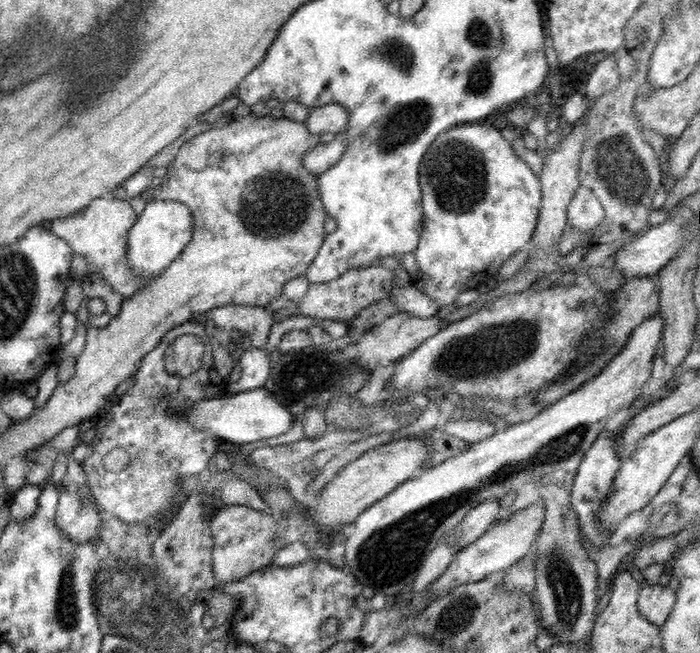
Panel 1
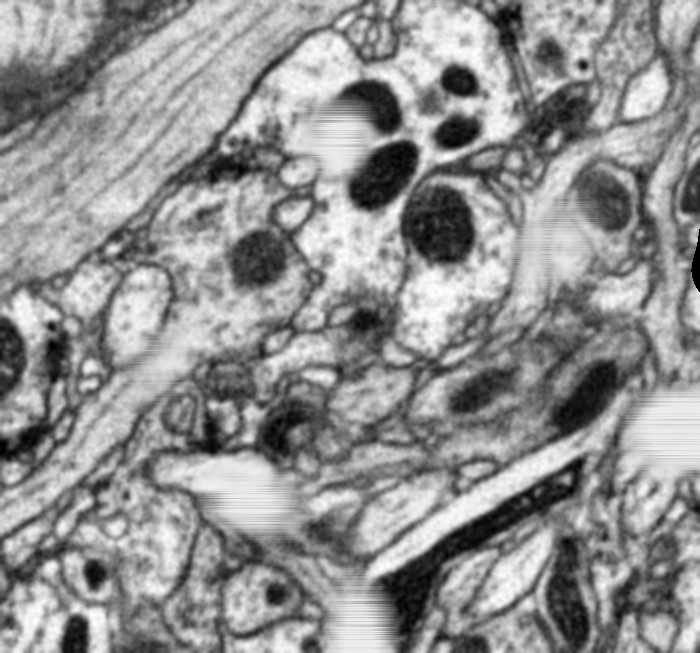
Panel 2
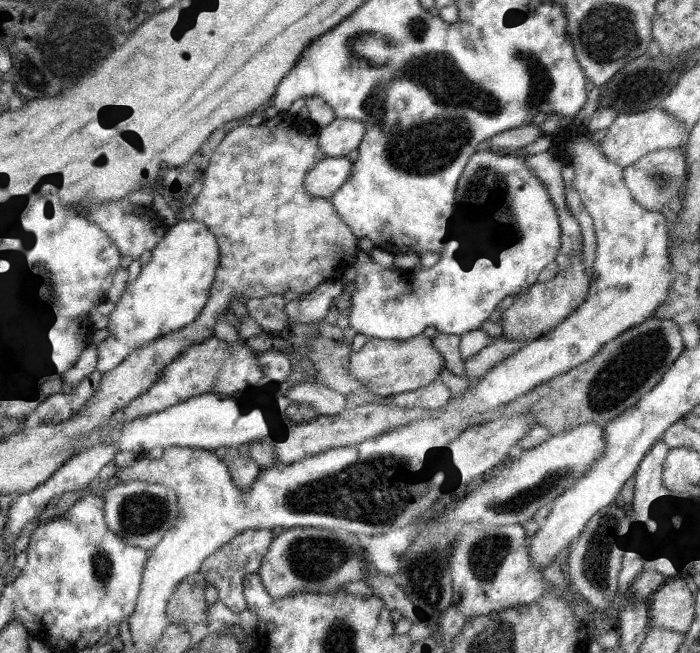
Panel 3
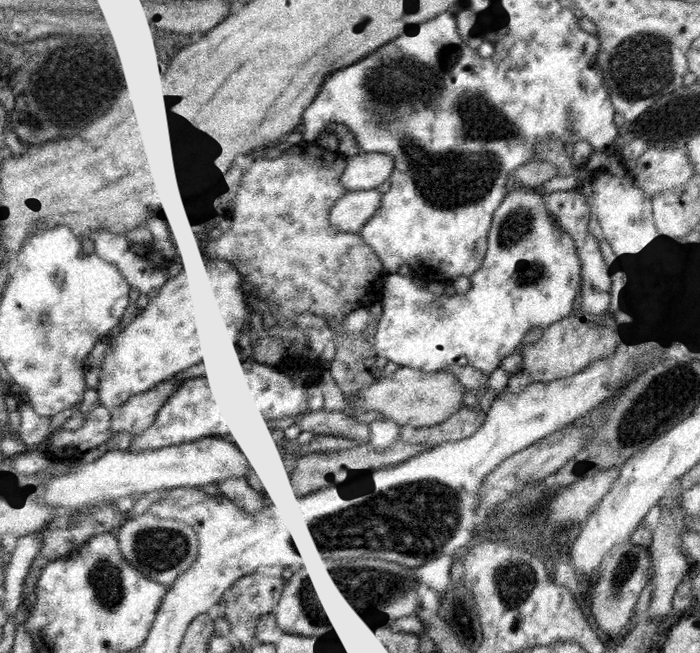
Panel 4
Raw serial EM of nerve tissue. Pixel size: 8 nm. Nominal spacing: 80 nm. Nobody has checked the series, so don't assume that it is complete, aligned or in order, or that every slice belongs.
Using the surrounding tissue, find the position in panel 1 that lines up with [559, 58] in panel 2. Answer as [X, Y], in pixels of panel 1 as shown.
[586, 22]

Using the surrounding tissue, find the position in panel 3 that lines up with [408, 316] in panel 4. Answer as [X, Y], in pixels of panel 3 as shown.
[374, 285]

